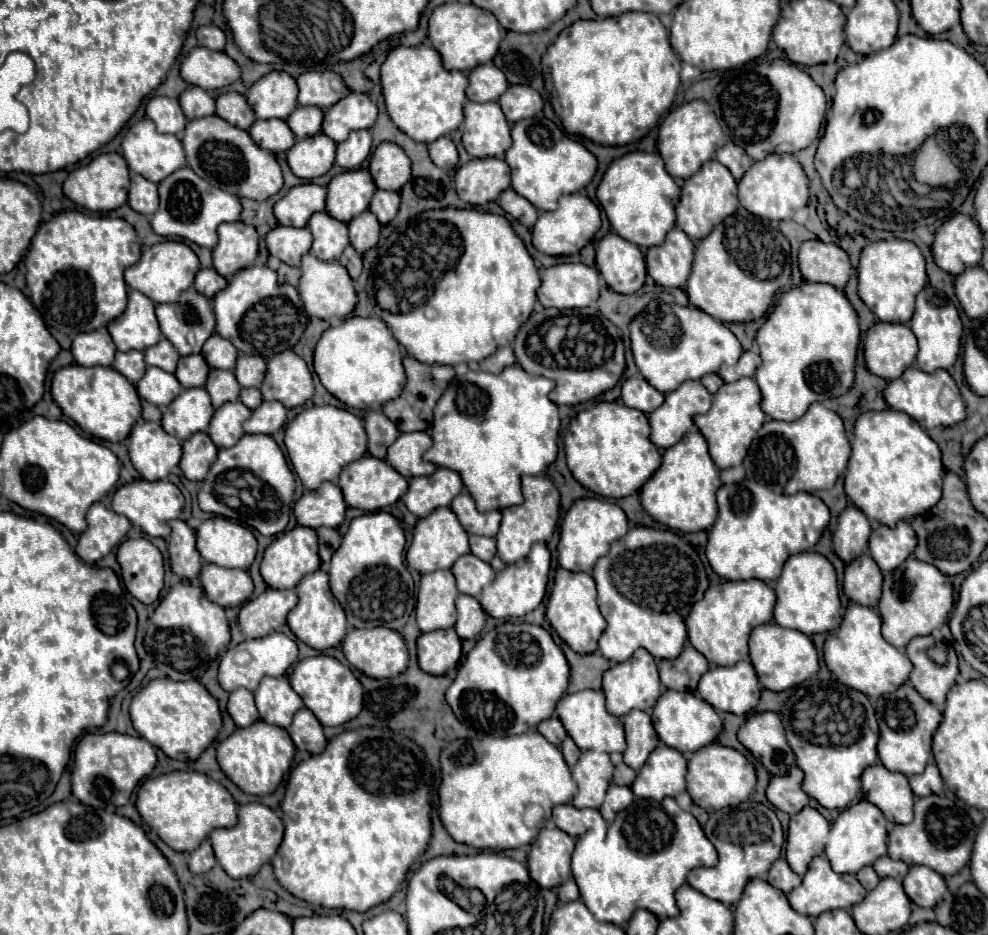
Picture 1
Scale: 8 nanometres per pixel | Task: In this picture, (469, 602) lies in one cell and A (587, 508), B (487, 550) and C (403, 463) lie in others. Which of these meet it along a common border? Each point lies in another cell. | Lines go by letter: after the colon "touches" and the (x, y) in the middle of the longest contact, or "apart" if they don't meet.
A: apart
B: apart
C: apart

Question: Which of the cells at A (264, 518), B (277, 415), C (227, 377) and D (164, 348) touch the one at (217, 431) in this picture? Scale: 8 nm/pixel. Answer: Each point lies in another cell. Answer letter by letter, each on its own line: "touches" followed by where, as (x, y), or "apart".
A: touches (232, 445)
B: touches (245, 421)
C: touches (227, 402)
D: apart

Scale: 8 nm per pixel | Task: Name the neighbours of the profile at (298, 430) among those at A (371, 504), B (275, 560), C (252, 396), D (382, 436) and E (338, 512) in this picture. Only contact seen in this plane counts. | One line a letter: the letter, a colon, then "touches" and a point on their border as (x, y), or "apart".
A: touches (348, 464)
B: apart
C: apart
D: touches (366, 434)
E: touches (321, 483)

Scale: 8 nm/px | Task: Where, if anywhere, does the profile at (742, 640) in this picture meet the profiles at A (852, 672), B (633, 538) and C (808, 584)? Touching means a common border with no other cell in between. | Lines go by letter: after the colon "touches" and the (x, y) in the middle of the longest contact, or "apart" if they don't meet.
A: apart
B: touches (690, 611)
C: touches (775, 601)

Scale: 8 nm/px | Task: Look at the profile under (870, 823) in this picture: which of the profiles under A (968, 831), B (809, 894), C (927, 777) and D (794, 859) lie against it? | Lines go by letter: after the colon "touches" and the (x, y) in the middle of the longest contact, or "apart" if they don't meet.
A: touches (887, 839)
B: touches (833, 869)
C: apart
D: touches (827, 839)

